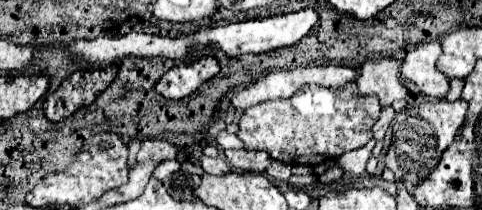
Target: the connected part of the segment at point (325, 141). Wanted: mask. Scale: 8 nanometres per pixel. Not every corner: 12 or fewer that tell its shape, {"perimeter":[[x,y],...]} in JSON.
{"perimeter":[[304,85],[238,121],[244,149],[320,165],[372,139],[376,95]]}

